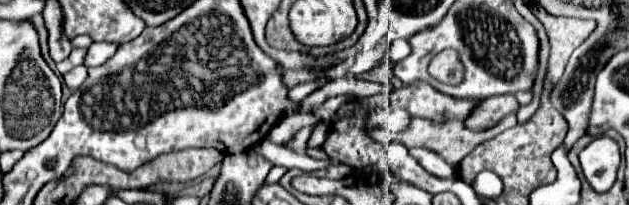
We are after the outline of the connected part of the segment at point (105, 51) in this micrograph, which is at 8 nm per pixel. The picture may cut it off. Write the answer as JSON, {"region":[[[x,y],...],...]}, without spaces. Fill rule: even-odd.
{"region":[[[92,43],[92,47],[88,49],[88,57],[84,59],[84,65],[86,67],[98,67],[108,57],[112,57],[116,49],[118,49],[118,45],[112,45],[112,43]]]}

